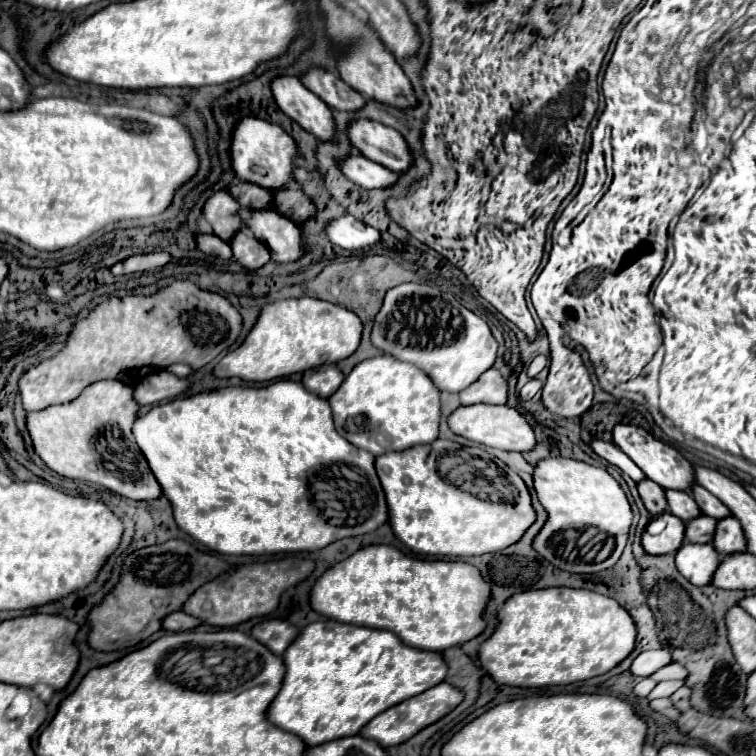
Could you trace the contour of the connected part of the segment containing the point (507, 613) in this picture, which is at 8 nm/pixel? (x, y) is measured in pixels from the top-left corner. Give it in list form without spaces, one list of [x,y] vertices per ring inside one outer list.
[[[550,587],[514,594],[498,612],[500,624],[480,646],[482,668],[496,684],[538,688],[562,686],[606,674],[636,644],[632,616],[608,596],[585,589]]]

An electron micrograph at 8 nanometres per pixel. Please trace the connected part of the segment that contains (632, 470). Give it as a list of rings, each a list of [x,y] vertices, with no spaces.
[[[594,440],[594,442],[590,442],[590,448],[592,448],[598,456],[602,456],[604,460],[608,460],[610,464],[618,466],[622,472],[626,472],[634,482],[640,482],[640,480],[646,478],[644,472],[642,472],[618,446],[614,446],[614,444],[610,444],[610,442]]]

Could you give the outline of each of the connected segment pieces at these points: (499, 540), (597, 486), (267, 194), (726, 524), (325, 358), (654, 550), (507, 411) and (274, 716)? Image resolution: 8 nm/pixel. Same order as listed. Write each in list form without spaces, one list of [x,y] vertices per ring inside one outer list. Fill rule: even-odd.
[[[434,440],[376,458],[376,472],[390,510],[390,526],[396,538],[414,554],[458,558],[504,550],[516,544],[536,520],[526,488],[518,492],[514,504],[506,504],[504,482],[500,482],[496,464],[492,464],[492,470],[490,460],[478,454],[464,454],[458,448],[456,442]],[[480,498],[492,498],[492,502]]]
[[[546,458],[534,470],[534,488],[540,498],[540,504],[548,512],[546,524],[534,538],[534,550],[540,556],[544,556],[556,568],[576,572],[576,574],[608,570],[618,562],[618,558],[626,546],[628,530],[632,524],[632,508],[628,504],[628,498],[626,498],[622,486],[604,468],[590,466],[586,462],[578,462],[578,460],[570,460],[570,458]],[[586,526],[594,526],[594,528],[598,528],[598,532],[608,532],[608,540],[612,542],[610,554],[604,554],[604,556],[596,554],[596,560],[594,558],[580,560],[578,556],[570,556],[570,554],[554,554],[554,544],[550,544],[548,540],[556,532],[580,530]]]
[[[240,182],[236,186],[230,186],[228,190],[242,206],[248,206],[250,210],[266,210],[272,208],[272,192],[248,182]]]
[[[728,516],[722,522],[718,522],[712,544],[720,556],[744,552],[746,550],[746,538],[744,538],[740,522],[734,516]]]
[[[290,298],[264,306],[256,326],[244,344],[224,356],[212,374],[216,378],[240,378],[244,382],[280,380],[322,364],[336,364],[356,352],[362,340],[362,320],[336,304],[316,298]]]
[[[668,512],[660,514],[660,518],[666,520],[666,528],[660,534],[656,534],[656,536],[652,536],[648,532],[642,534],[644,550],[648,554],[654,554],[654,556],[676,552],[684,542],[684,522]]]
[[[474,404],[460,406],[450,418],[448,424],[452,432],[464,436],[472,442],[498,448],[498,450],[514,450],[514,452],[530,452],[536,446],[536,434],[532,424],[524,418],[518,408],[512,406],[492,406],[492,404]]]
[[[324,620],[306,626],[292,646],[288,646],[282,658],[286,664],[286,674],[278,696],[268,708],[268,720],[274,726],[304,738],[308,746],[318,746],[336,738],[358,734],[380,712],[440,684],[446,676],[446,662],[442,660],[440,652],[410,648],[388,630],[352,626],[336,620]]]

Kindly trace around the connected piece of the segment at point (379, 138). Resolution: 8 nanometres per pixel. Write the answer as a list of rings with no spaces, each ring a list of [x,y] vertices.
[[[354,120],[350,122],[348,136],[364,158],[378,162],[396,174],[406,172],[414,162],[404,136],[380,122]]]

